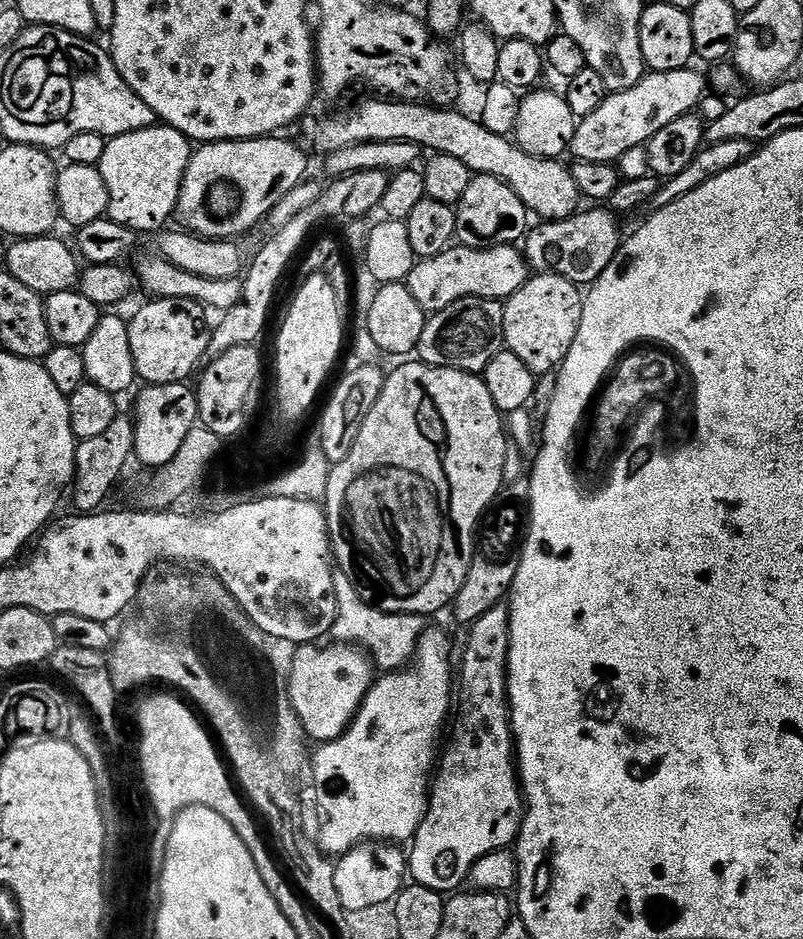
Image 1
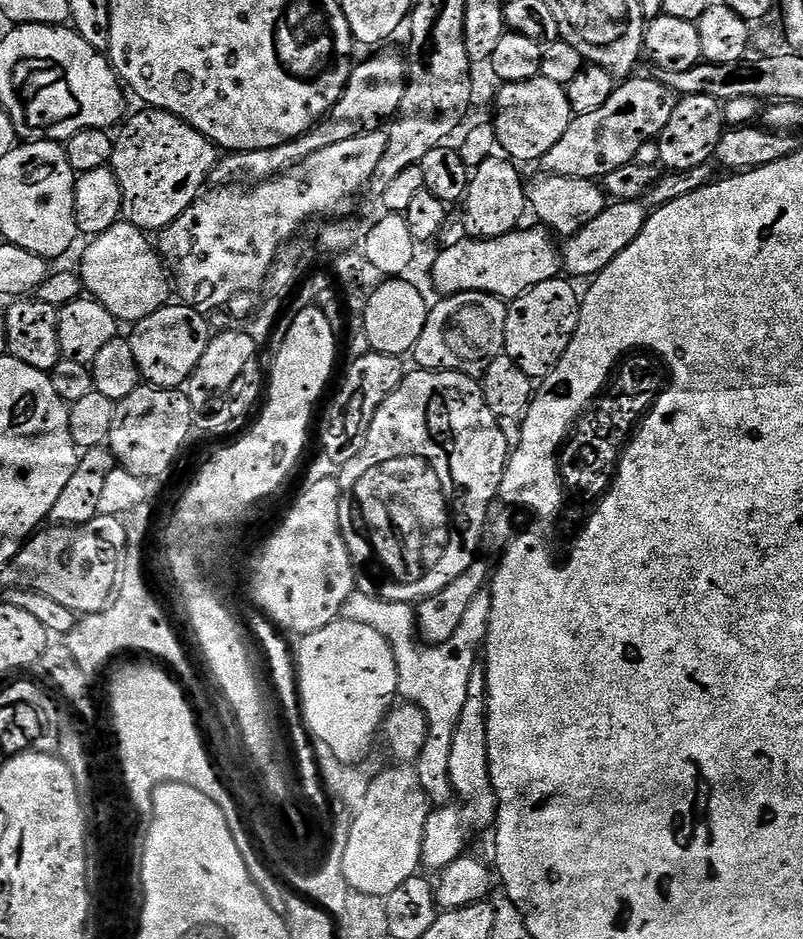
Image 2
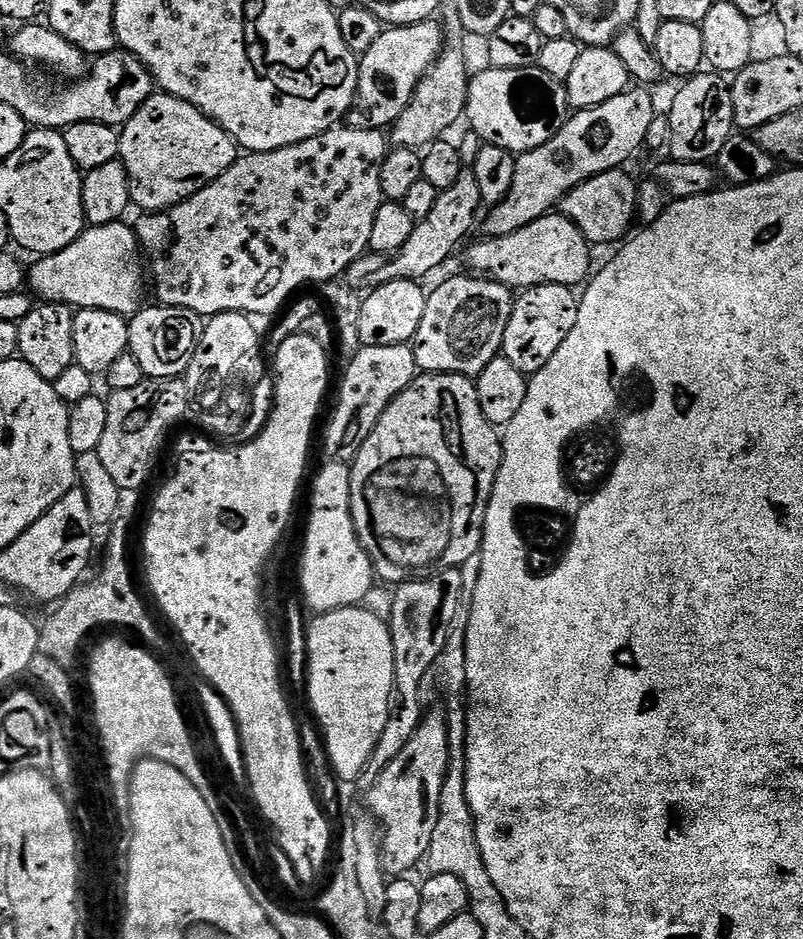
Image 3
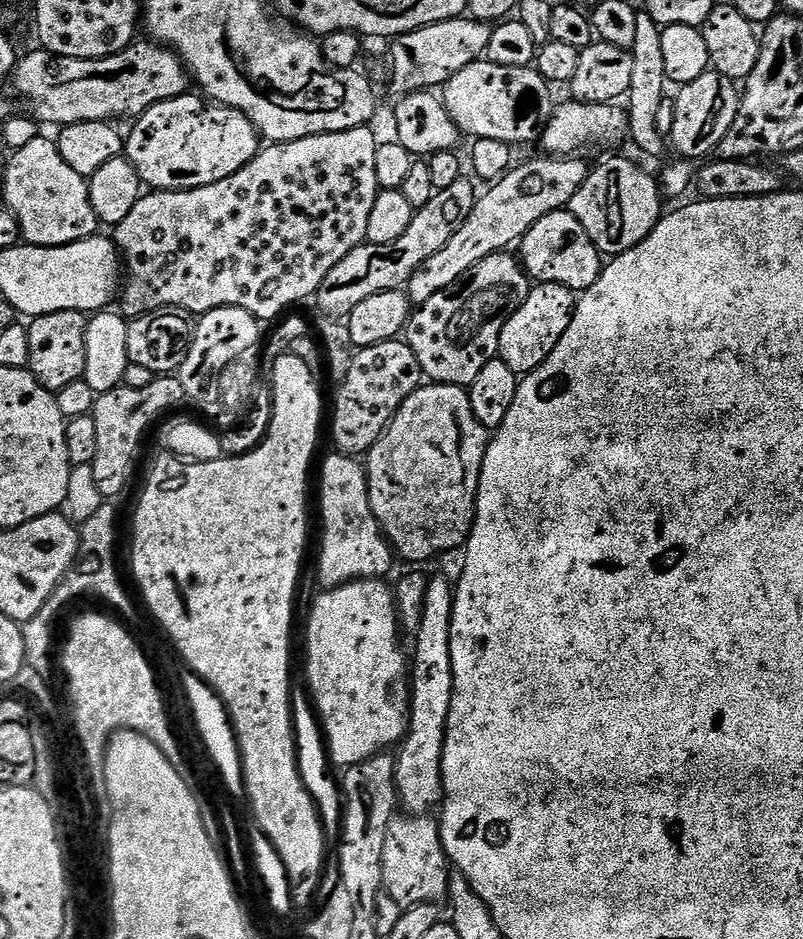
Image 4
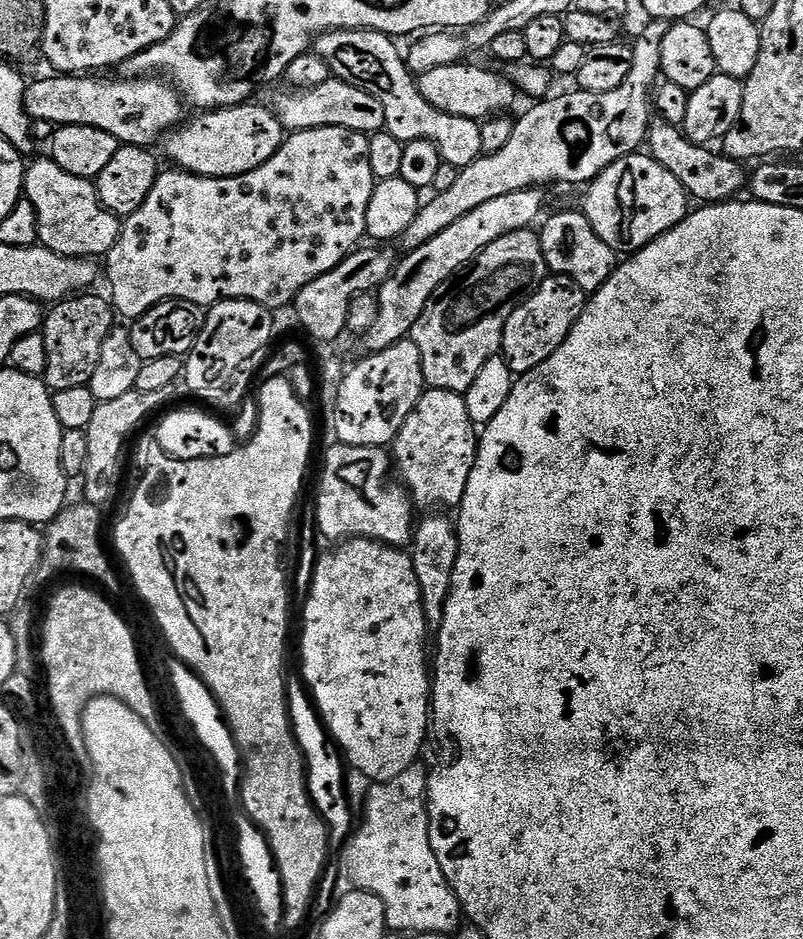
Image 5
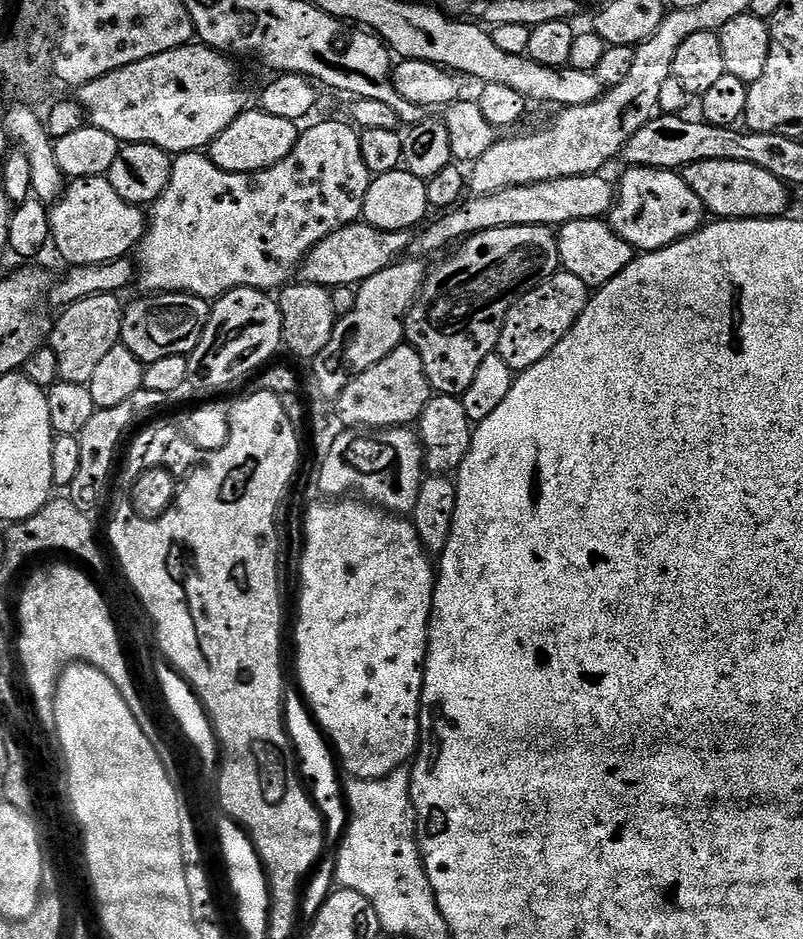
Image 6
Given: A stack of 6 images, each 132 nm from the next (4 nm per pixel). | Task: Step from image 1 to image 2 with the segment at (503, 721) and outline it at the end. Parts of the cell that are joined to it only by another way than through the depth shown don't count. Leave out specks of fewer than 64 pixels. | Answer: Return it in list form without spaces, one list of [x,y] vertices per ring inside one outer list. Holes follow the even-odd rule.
[[[477,666],[470,674],[470,694],[466,694],[466,707],[458,727],[454,730],[454,743],[450,750],[450,782],[455,802],[449,802],[429,811],[426,834],[422,842],[422,864],[433,868],[436,874],[452,867],[469,851],[468,843],[479,832],[484,832],[496,823],[496,792],[488,769],[488,686],[483,667]]]

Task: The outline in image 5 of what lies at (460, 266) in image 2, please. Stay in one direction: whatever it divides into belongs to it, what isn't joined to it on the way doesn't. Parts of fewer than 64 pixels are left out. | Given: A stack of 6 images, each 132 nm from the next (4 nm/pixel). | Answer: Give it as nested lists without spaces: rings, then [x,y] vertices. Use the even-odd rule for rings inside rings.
[[[583,211],[556,212],[548,221],[546,220],[543,221],[544,229],[539,229],[538,235],[542,242],[542,254],[549,269],[557,276],[565,276],[578,282],[578,286],[582,286],[586,294],[597,292],[616,269],[618,253],[606,246],[606,242],[602,242],[598,234],[594,234],[594,226],[590,226]]]

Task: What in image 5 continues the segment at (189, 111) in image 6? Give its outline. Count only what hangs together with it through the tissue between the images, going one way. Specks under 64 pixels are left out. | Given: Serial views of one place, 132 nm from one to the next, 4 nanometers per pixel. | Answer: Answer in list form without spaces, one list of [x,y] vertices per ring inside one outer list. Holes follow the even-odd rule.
[[[96,74],[48,75],[52,76],[33,84],[31,81],[25,87],[24,108],[33,120],[50,122],[53,126],[94,126],[106,130],[106,134],[119,140],[121,145],[148,148],[185,119],[186,105],[180,93],[164,78],[142,76],[99,80],[101,77]]]

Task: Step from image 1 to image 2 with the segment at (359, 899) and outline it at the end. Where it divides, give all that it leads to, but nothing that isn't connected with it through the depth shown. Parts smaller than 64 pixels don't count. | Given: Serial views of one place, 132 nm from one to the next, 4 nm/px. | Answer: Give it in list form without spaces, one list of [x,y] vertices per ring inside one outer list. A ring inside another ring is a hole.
[[[400,766],[397,772],[388,768],[377,776],[373,775],[362,804],[355,809],[353,825],[350,826],[346,854],[342,859],[343,883],[349,884],[352,892],[387,898],[390,894],[394,894],[394,890],[398,890],[398,886],[402,886],[402,882],[417,875],[422,868],[422,842],[426,834],[429,811],[430,801],[415,767]]]

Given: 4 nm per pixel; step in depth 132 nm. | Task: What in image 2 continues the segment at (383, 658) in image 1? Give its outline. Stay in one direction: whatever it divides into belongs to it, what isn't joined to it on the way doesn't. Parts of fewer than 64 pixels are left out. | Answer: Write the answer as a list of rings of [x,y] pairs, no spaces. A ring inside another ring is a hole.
[[[485,590],[474,597],[474,602],[466,608],[466,615],[445,644],[421,646],[416,631],[416,614],[413,605],[402,602],[386,602],[376,596],[367,596],[355,591],[344,603],[343,619],[370,626],[390,642],[394,650],[394,662],[398,666],[398,696],[401,701],[421,708],[428,720],[426,742],[414,767],[429,801],[443,806],[453,799],[450,782],[450,750],[454,743],[454,730],[458,718],[466,707],[466,694],[470,694],[470,674],[478,666],[478,650],[483,649],[484,639],[490,624],[492,593]]]

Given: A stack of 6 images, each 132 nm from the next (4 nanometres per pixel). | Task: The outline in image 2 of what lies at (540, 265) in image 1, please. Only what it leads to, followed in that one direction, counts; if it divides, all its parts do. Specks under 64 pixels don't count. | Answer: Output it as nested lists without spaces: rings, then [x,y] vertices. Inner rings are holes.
[[[619,200],[605,205],[603,212],[593,221],[563,241],[560,248],[563,271],[567,275],[594,278],[637,238],[649,215],[649,209],[643,201]]]

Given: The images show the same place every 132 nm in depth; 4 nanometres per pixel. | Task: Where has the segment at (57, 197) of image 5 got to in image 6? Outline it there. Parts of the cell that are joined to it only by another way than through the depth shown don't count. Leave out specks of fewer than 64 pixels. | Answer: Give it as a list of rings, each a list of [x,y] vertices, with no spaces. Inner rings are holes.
[[[107,176],[72,180],[63,196],[51,205],[51,243],[68,266],[86,266],[125,259],[135,253],[144,237],[146,212],[141,205],[118,198]]]

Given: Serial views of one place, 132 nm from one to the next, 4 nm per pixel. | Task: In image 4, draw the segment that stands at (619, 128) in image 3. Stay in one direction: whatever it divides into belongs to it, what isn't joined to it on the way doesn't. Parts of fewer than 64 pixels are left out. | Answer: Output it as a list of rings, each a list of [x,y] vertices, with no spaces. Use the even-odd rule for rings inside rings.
[[[540,154],[537,160],[517,163],[501,180],[495,181],[489,187],[492,189],[477,199],[474,210],[452,235],[450,242],[446,242],[446,246],[438,250],[434,258],[426,258],[426,262],[422,262],[422,266],[418,266],[418,270],[414,270],[408,279],[406,291],[413,305],[426,303],[434,298],[434,294],[438,294],[438,290],[446,290],[446,286],[458,282],[458,278],[482,262],[482,258],[511,249],[524,239],[534,222],[546,214],[567,209],[590,171],[589,165],[584,165],[580,160],[583,159]]]

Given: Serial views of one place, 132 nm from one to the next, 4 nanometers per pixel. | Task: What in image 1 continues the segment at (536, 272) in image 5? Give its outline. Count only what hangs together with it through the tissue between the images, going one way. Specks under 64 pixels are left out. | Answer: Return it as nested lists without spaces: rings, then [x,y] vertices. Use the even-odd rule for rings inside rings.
[[[462,298],[425,319],[418,356],[435,368],[483,373],[484,367],[504,348],[504,305],[499,300]]]

